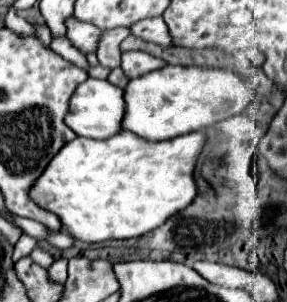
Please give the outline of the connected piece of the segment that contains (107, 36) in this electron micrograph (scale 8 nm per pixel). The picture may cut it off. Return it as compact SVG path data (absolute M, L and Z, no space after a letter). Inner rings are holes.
M116 27L116 29L108 29L108 31L102 31L102 37L100 37L100 43L98 43L98 61L102 67L118 67L120 65L120 43L122 39L128 35L128 29L126 27Z

